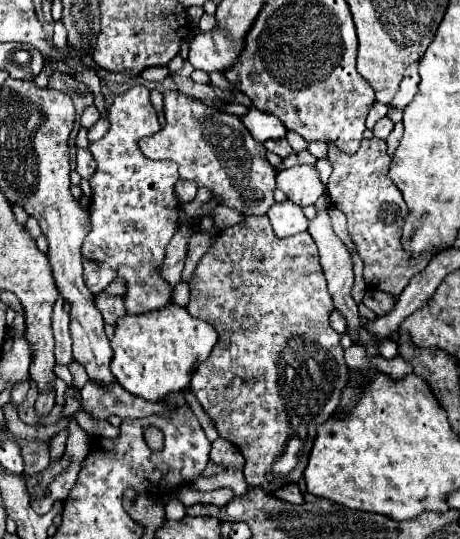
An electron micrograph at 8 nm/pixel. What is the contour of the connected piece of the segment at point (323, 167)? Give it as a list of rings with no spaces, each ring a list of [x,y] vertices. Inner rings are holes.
[[[327,156],[317,160],[316,168],[320,174],[321,182],[323,183],[324,187],[326,187],[329,180],[329,176],[332,172],[332,166],[329,160],[327,160]]]

